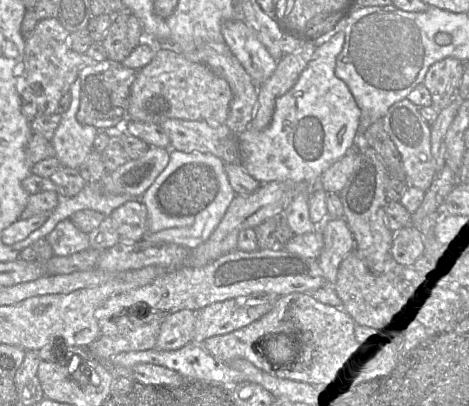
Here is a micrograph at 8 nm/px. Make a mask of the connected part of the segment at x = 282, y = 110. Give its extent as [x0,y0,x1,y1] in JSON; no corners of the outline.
[237,31,361,184]

